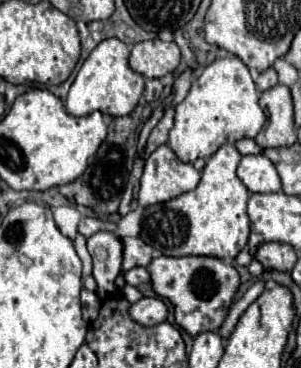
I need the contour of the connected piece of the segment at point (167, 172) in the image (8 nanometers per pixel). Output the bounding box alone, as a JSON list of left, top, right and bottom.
[139,146,201,206]

